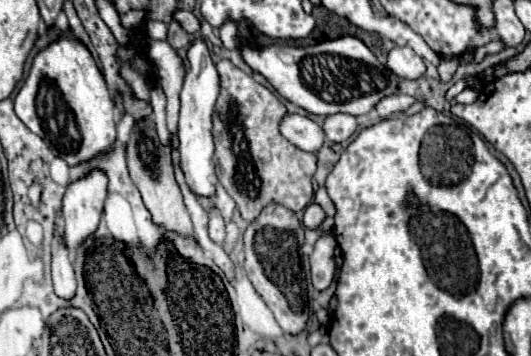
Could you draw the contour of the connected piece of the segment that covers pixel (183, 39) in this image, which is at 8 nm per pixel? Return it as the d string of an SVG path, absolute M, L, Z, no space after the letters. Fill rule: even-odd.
M172 21L172 23L168 25L168 43L170 43L174 49L186 47L186 45L190 43L190 39L192 39L192 35L186 33L178 21Z

